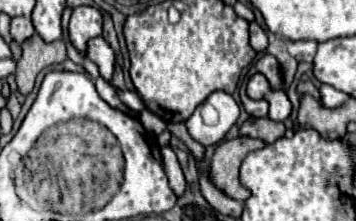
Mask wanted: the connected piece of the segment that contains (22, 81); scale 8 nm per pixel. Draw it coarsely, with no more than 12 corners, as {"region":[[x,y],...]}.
{"region":[[40,35],[22,43],[16,85],[22,95],[34,89],[36,75],[66,59],[62,39]]}

